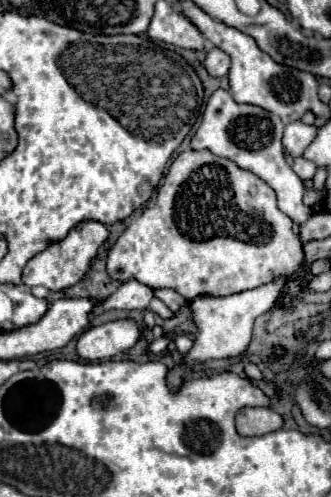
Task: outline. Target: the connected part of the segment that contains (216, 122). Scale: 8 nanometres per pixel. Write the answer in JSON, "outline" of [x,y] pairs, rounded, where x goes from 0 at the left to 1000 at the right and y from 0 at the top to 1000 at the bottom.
{"outline":[[[647,181],[616,225],[610,245],[592,262],[592,270],[574,282],[580,302],[634,302],[653,314],[689,318],[713,326],[725,338],[767,346],[785,354],[840,394],[840,419],[870,431],[894,451],[912,451],[937,439],[943,423],[912,410],[918,370],[888,350],[882,334],[858,318],[858,294],[852,294],[852,266],[858,249],[840,233],[804,225],[785,213],[761,209],[713,209],[689,181]]]}

